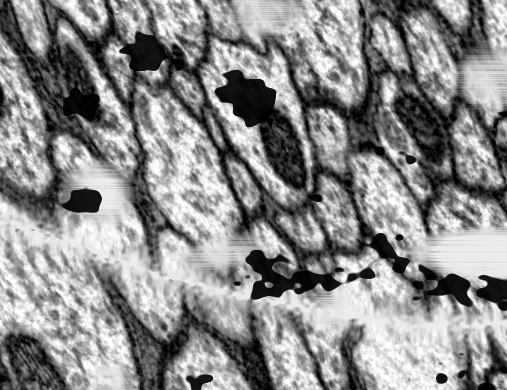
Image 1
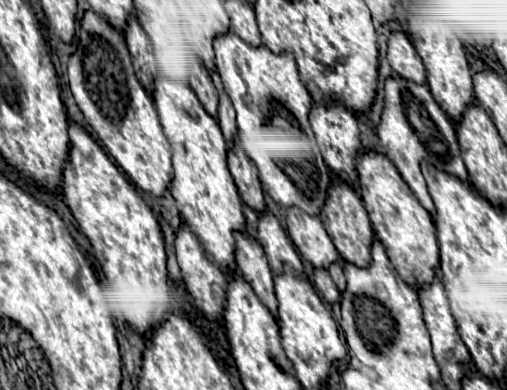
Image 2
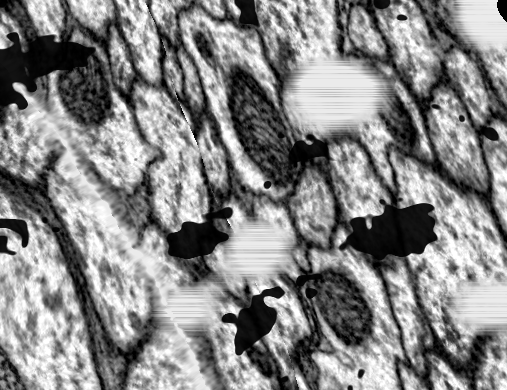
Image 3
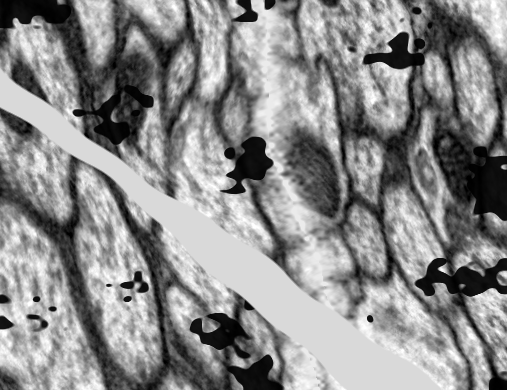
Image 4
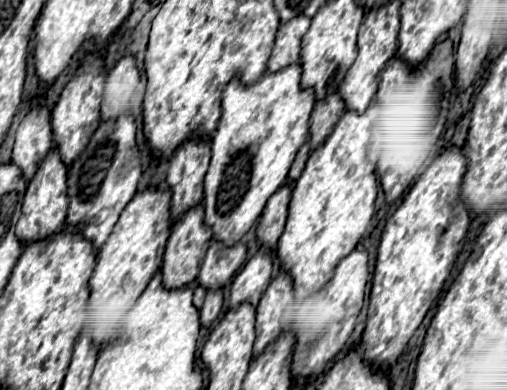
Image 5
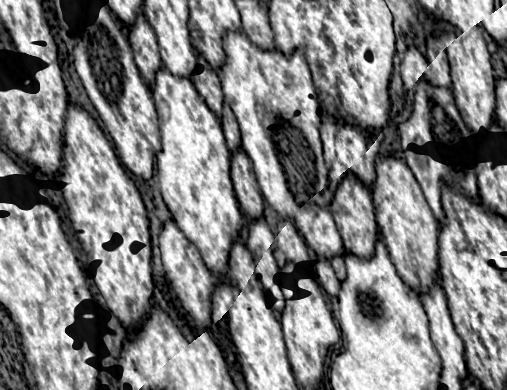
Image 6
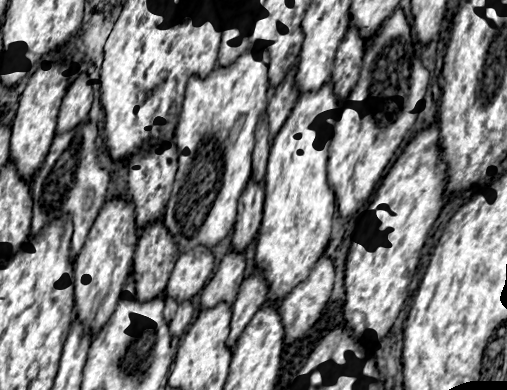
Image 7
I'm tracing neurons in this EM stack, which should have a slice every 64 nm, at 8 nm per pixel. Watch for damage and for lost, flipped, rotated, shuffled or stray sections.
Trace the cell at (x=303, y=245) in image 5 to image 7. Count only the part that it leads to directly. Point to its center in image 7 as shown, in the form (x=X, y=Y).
(x=298, y=209)

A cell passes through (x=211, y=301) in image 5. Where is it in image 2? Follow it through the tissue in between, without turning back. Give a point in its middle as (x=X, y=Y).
(x=325, y=284)

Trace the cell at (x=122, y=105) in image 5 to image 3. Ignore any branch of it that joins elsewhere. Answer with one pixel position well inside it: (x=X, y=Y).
(x=363, y=32)

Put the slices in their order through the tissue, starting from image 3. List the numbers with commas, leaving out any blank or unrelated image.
3, 2, 7, 6, 4, 1, 5

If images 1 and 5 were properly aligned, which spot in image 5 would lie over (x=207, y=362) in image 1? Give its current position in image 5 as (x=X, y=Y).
(x=345, y=380)

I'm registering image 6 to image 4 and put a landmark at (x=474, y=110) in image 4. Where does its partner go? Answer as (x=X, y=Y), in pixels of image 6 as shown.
(x=470, y=100)

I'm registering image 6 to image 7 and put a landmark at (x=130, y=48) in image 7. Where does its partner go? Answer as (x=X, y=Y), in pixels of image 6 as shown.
(x=364, y=17)

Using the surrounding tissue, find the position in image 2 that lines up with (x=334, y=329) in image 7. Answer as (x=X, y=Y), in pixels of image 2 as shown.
(x=176, y=319)

